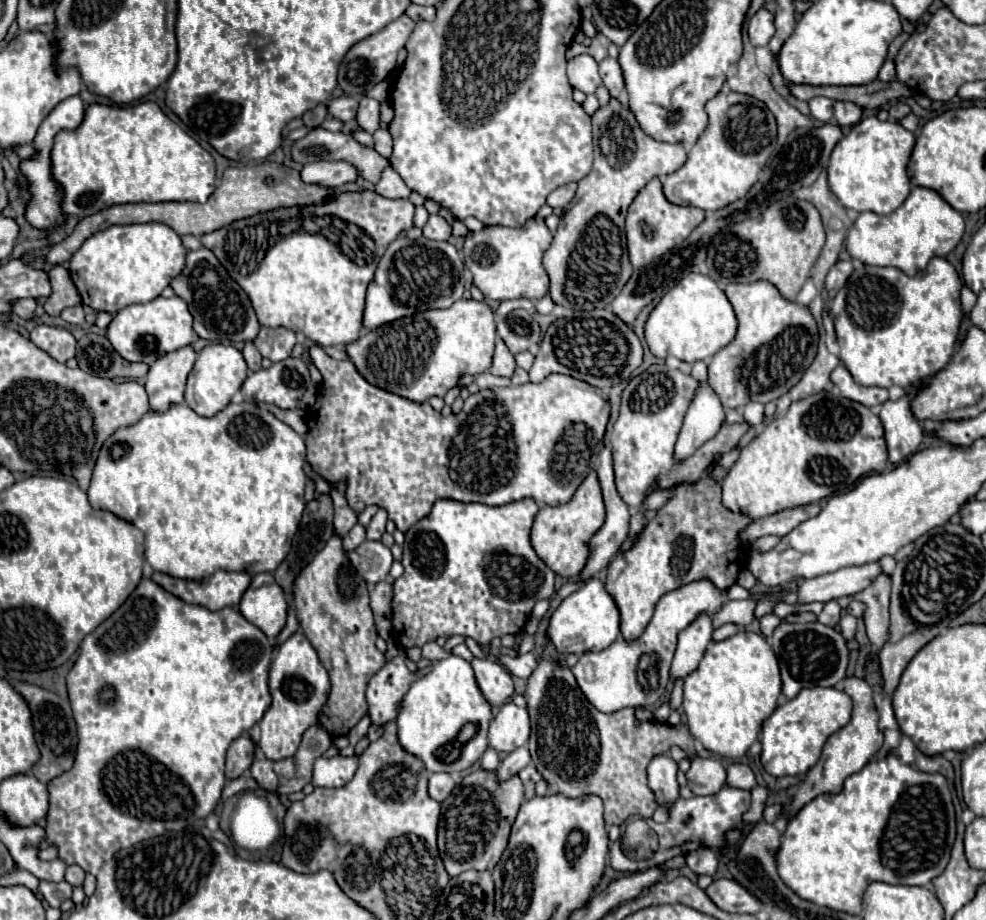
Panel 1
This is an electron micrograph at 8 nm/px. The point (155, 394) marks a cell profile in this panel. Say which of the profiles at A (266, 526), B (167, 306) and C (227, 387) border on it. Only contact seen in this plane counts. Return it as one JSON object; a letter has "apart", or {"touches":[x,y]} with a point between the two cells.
{"A":{"touches":[167,406]},"B":{"touches":[169,352]},"C":{"touches":[188,375]}}

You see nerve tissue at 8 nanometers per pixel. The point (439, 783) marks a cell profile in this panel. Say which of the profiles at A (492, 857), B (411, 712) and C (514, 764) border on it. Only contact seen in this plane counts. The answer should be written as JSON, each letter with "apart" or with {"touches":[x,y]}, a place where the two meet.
{"A":{"touches":[453,788]},"B":{"touches":[447,771]},"C":"apart"}

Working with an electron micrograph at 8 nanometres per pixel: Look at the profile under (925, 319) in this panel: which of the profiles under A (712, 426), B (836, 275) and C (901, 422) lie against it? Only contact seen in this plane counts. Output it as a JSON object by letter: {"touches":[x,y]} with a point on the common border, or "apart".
{"A":"apart","B":{"touches":[844,285]},"C":{"touches":[913,386]}}

